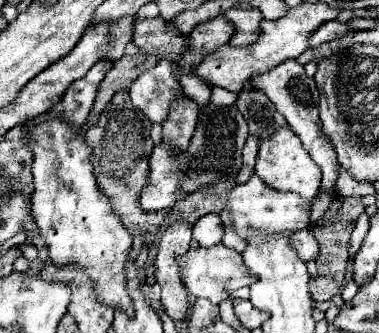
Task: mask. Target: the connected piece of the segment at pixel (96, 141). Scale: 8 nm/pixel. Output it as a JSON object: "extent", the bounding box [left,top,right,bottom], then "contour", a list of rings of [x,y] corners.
{"extent":[86,91,170,247],"contour":[[[120,91],[112,97],[108,107],[102,111],[98,123],[94,127],[90,127],[86,133],[86,143],[92,149],[92,165],[94,165],[96,183],[100,187],[100,191],[106,197],[110,197],[112,211],[118,215],[120,223],[124,223],[124,227],[130,231],[130,235],[144,233],[148,247],[154,245],[154,241],[156,241],[154,233],[164,225],[164,221],[170,213],[170,207],[160,209],[156,213],[148,213],[148,211],[140,209],[140,203],[138,203],[140,189],[144,189],[144,185],[148,185],[148,157],[154,149],[154,143],[150,139],[150,127],[152,127],[152,123],[144,115],[134,111],[134,105],[132,105],[128,93]]]}

